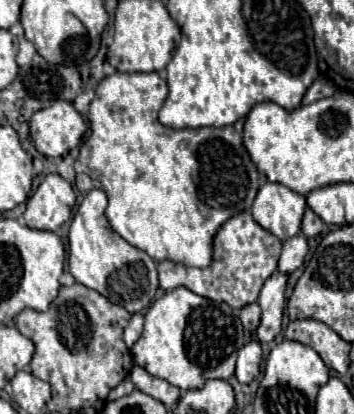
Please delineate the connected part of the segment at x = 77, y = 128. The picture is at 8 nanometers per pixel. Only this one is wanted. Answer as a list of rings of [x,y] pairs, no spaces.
[[[56,100],[50,108],[34,112],[30,120],[30,136],[36,150],[50,158],[66,156],[82,142],[86,130],[84,118],[66,100]]]

